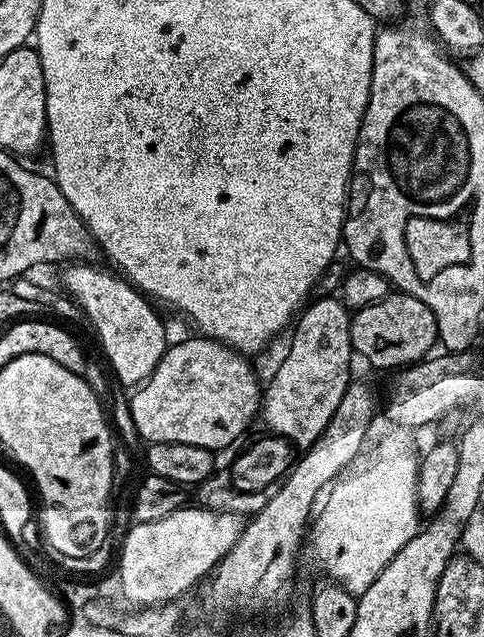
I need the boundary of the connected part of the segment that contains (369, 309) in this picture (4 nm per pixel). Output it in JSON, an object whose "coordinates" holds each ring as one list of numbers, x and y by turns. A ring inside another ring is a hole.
{"coordinates":[[389,293,388,297,382,299,382,301,370,304,352,314,353,351,359,357,361,354,370,365,377,366,380,370,393,369,392,371,395,371,397,368,411,366,413,362,429,357,433,353,432,345,435,347,437,342,434,312,430,312,430,308,426,308,426,304,422,304,422,300,418,300,409,294]]}

